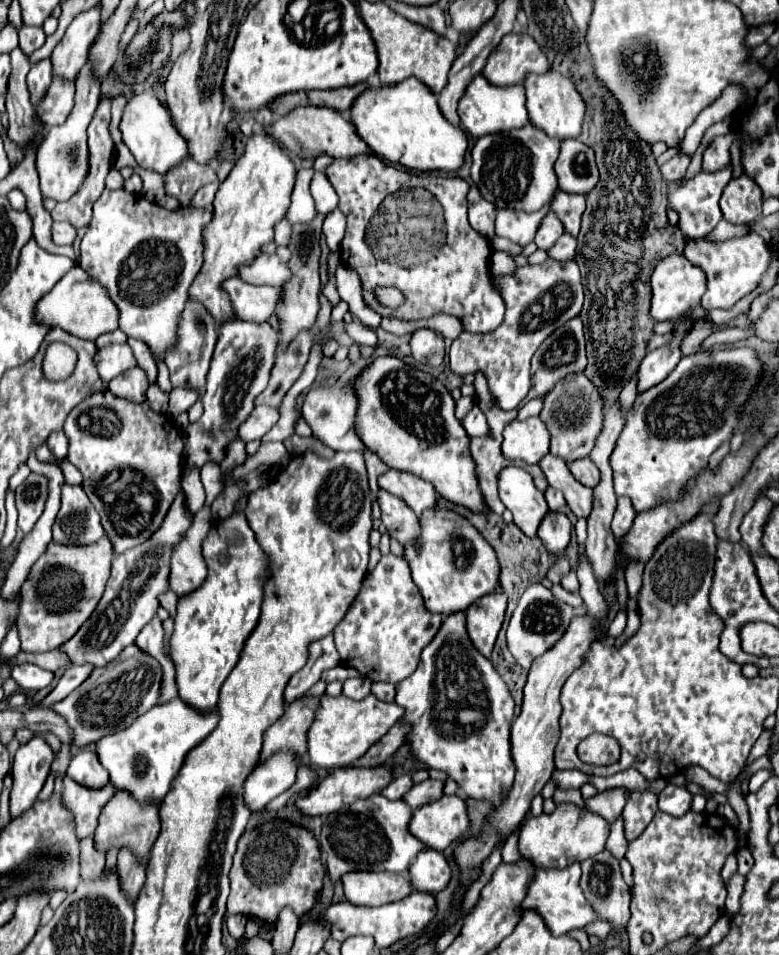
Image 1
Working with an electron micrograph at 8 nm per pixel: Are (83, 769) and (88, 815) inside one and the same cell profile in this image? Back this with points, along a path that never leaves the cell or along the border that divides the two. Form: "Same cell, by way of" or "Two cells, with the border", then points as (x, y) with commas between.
Two cells, with the border (65, 776), (71, 777), (76, 783), (85, 785), (90, 789), (101, 789), (109, 782)

